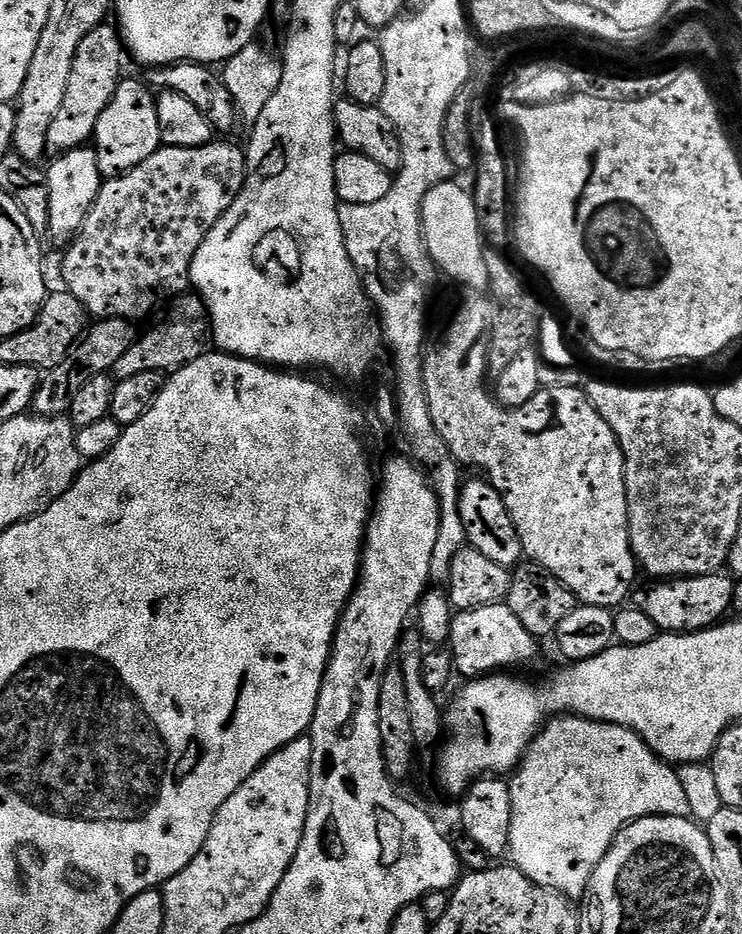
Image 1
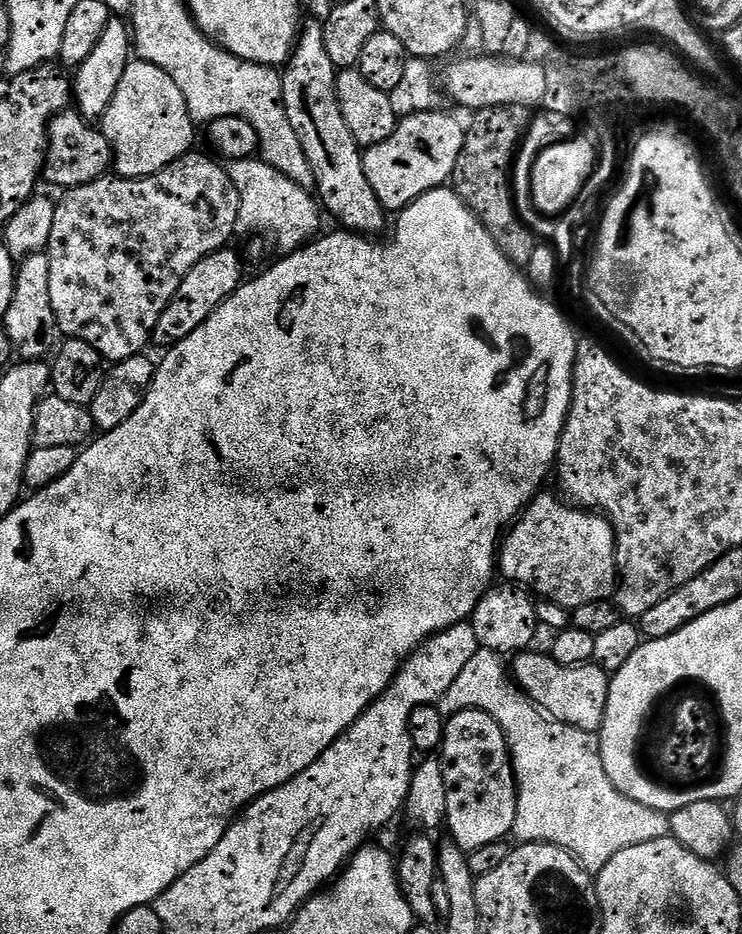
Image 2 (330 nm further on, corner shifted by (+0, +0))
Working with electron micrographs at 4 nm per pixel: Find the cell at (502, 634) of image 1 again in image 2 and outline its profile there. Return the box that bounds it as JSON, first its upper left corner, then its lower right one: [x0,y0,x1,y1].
[510,650,609,733]

